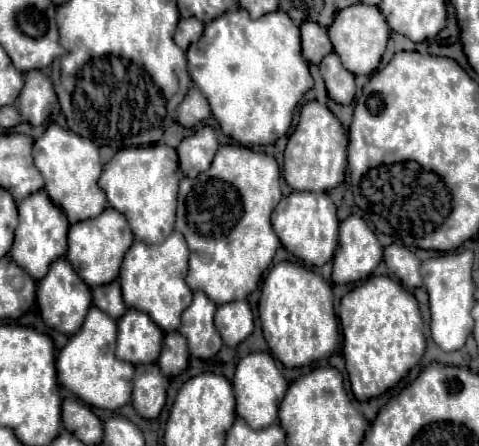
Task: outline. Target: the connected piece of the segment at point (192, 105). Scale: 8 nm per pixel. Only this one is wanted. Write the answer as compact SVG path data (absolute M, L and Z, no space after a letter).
M191 87L187 91L187 95L185 95L185 99L177 107L177 121L179 121L179 125L193 127L199 121L205 121L207 117L211 117L207 99L203 97L203 93L197 87Z

